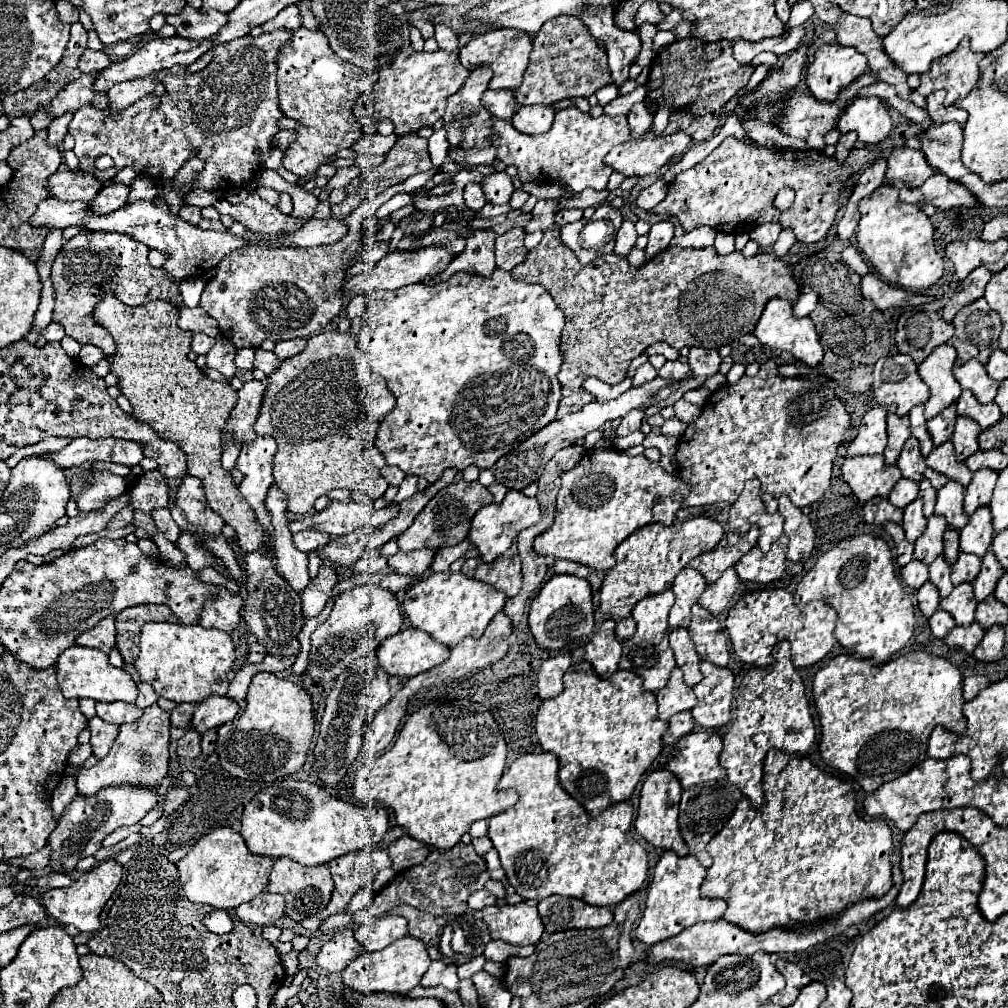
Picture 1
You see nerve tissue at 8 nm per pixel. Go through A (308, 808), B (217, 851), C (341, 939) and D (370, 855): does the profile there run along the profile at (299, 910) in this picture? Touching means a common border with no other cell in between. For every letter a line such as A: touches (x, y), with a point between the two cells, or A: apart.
A: touches (299, 862)
B: touches (269, 874)
C: apart
D: touches (331, 894)

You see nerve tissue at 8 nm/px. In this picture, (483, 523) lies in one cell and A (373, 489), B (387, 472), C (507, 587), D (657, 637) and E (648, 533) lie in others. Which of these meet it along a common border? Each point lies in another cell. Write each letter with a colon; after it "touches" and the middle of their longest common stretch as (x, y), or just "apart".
A: apart
B: apart
C: touches (495, 557)
D: apart
E: apart

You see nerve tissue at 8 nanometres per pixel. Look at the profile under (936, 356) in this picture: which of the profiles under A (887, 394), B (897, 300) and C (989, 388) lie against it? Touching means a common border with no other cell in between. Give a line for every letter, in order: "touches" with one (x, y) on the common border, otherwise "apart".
A: touches (923, 382)
B: apart
C: touches (955, 378)

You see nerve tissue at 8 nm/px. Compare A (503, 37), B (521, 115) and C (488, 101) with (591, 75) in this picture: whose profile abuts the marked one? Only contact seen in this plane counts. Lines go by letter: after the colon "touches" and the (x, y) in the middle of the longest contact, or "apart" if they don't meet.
A: touches (527, 65)
B: touches (535, 103)
C: touches (514, 98)

